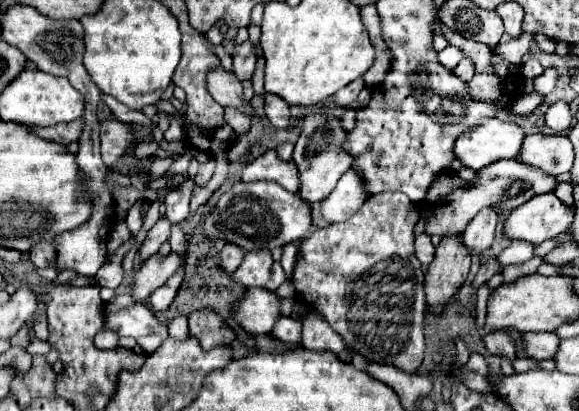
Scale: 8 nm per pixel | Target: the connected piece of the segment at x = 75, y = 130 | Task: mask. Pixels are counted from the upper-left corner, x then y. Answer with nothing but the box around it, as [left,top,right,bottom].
[30,119,82,145]

